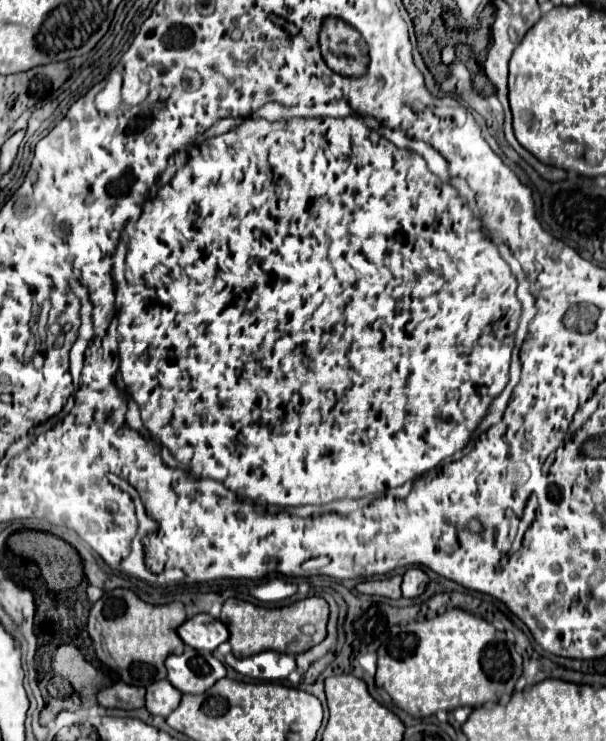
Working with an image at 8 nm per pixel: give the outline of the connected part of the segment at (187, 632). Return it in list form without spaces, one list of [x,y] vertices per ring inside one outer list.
[[[196,614],[188,618],[178,628],[180,638],[184,644],[196,648],[196,650],[216,650],[222,642],[228,640],[228,628],[218,618],[212,618],[210,614]]]

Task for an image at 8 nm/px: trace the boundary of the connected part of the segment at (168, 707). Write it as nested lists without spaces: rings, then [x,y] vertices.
[[[160,680],[148,686],[146,708],[150,714],[158,714],[166,718],[172,710],[176,710],[176,706],[180,704],[180,698],[182,698],[180,690],[176,690],[168,680]]]

